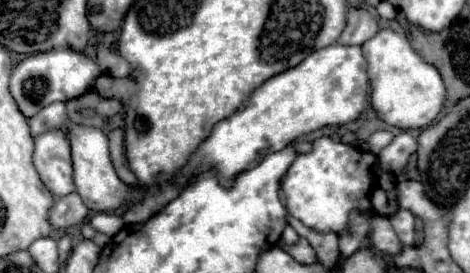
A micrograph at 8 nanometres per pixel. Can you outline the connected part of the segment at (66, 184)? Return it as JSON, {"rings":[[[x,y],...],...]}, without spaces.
{"rings":[[[48,129],[36,137],[34,165],[44,185],[56,195],[68,195],[76,189],[70,153],[70,129]]]}

